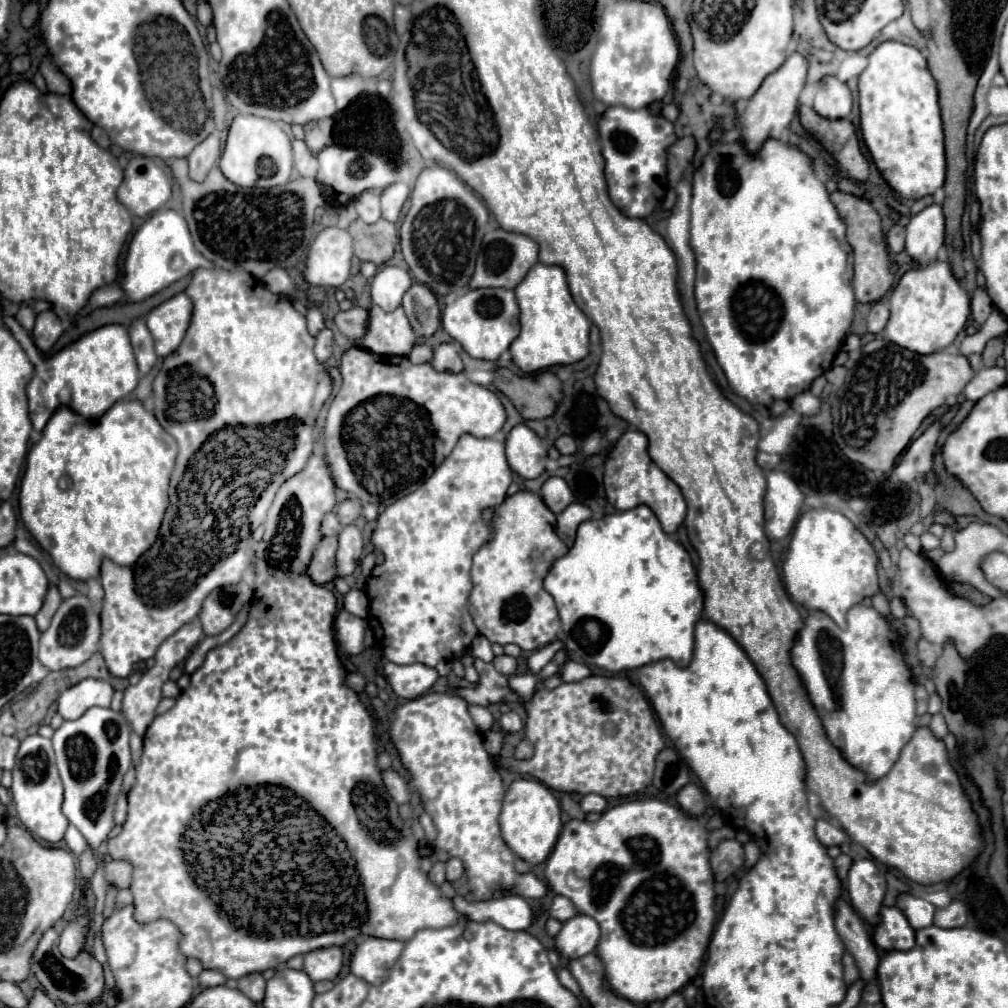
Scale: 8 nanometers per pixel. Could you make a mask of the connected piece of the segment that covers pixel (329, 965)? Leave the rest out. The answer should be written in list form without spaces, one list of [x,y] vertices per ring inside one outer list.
[[[333,946],[333,948],[323,948],[323,950],[313,950],[303,956],[305,966],[303,970],[309,974],[313,982],[319,980],[333,980],[343,964],[343,950]]]

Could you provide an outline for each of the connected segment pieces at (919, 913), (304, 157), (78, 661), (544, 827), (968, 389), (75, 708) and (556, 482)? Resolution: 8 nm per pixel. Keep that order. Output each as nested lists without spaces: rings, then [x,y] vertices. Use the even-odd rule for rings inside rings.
[[[899,894],[897,898],[897,904],[895,904],[909,920],[909,924],[917,930],[917,928],[925,928],[925,926],[931,926],[933,924],[933,916],[935,916],[935,906],[925,900],[925,898],[919,898],[915,894]]]
[[[303,152],[297,160],[297,168],[301,176],[315,176],[317,174],[317,158],[311,152]]]
[[[75,594],[61,602],[49,628],[41,634],[39,662],[47,670],[53,670],[53,672],[77,668],[77,666],[85,664],[99,650],[99,640],[101,640],[101,622],[99,622],[97,610],[93,608],[93,604],[87,596]]]
[[[519,778],[511,782],[509,792],[503,798],[499,824],[503,840],[515,852],[515,856],[531,864],[541,864],[551,854],[561,832],[561,808],[551,788],[533,778]]]
[[[997,366],[983,368],[969,380],[969,384],[963,390],[963,396],[971,402],[977,402],[985,394],[1001,388],[1003,384],[1005,384],[1005,368],[997,368]]]
[[[85,678],[85,680],[73,684],[71,688],[67,688],[59,696],[59,700],[57,700],[59,714],[65,720],[75,720],[75,718],[79,718],[91,706],[109,708],[113,692],[115,690],[113,690],[113,686],[107,680]]]
[[[549,478],[541,490],[539,490],[539,496],[543,498],[545,506],[553,512],[553,514],[559,514],[561,510],[565,510],[571,502],[573,502],[573,492],[571,488],[567,486],[567,482],[563,478]]]

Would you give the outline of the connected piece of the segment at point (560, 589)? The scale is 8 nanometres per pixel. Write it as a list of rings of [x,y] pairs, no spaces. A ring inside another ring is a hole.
[[[641,504],[633,510],[603,516],[601,520],[581,522],[573,546],[553,562],[543,588],[553,596],[559,610],[569,656],[609,672],[633,670],[661,658],[671,658],[679,666],[691,662],[693,630],[703,614],[703,594],[697,586],[689,554],[663,532],[649,506]]]

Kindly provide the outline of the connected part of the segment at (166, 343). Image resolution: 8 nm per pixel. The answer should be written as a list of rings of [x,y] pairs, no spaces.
[[[181,292],[147,314],[147,328],[155,340],[157,356],[165,358],[177,350],[189,326],[191,308],[189,296]]]

